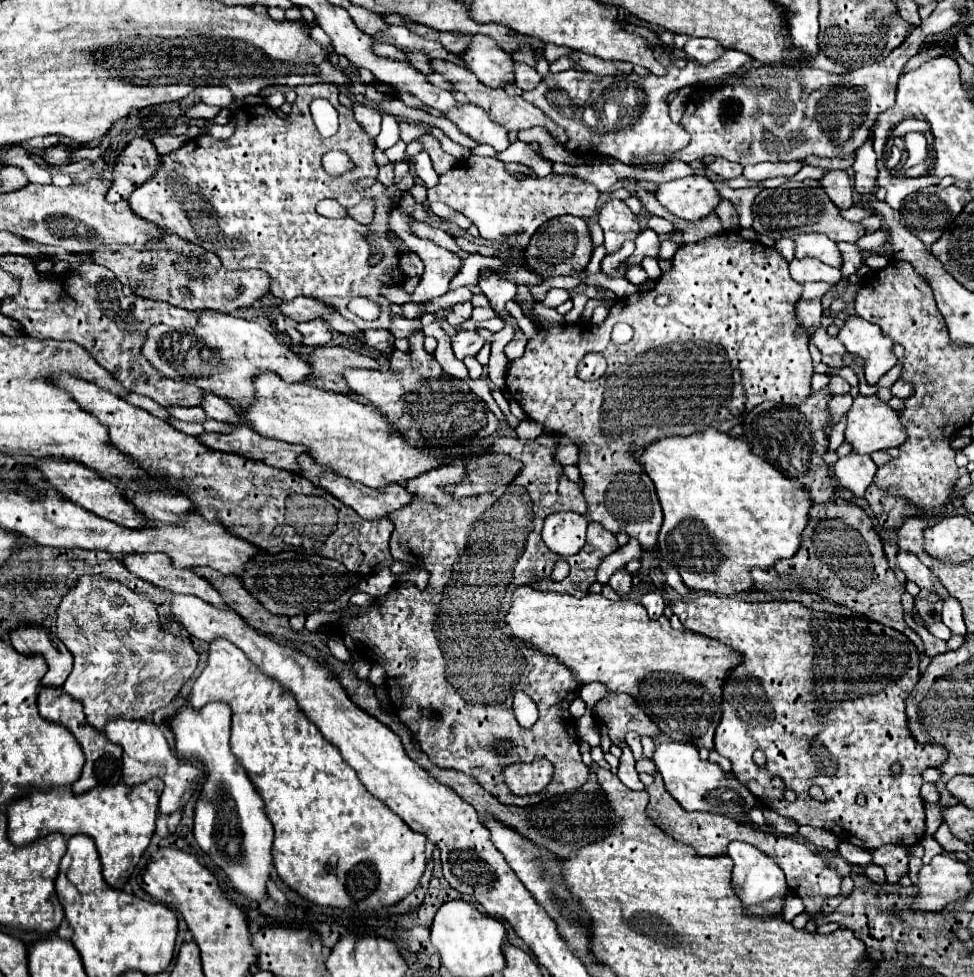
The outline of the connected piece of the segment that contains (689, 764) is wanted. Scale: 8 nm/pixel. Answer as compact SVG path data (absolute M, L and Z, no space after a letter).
M660 743L656 745L652 761L664 777L666 791L682 805L684 811L710 811L720 815L732 815L732 813L748 813L760 803L748 789L744 789L742 795L742 783L732 773L726 773L716 763L702 761L694 745Z

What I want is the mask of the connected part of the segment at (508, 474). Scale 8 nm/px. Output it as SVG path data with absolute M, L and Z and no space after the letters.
M484 453L474 455L466 463L466 477L458 485L446 485L444 491L450 493L454 499L472 497L480 493L490 493L500 485L508 485L520 473L522 461L512 459L500 453Z

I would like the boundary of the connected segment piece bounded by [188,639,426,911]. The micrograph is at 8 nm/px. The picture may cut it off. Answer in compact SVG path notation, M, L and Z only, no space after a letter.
M214 639L210 643L208 663L196 679L188 701L194 709L210 701L230 703L232 753L248 771L250 781L264 799L266 813L274 825L274 867L296 893L322 907L364 911L394 905L418 887L426 867L426 835L412 831L380 799L368 793L356 771L340 757L340 751L326 741L318 727L302 713L292 693L264 675L234 643L226 639Z

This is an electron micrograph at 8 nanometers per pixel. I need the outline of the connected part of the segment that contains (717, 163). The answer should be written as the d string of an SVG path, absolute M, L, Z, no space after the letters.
M716 157L716 159L708 165L708 169L712 169L714 173L718 173L718 175L724 177L724 179L734 179L734 177L742 175L742 165L736 165L736 163L732 163L732 161L724 159L724 157Z

